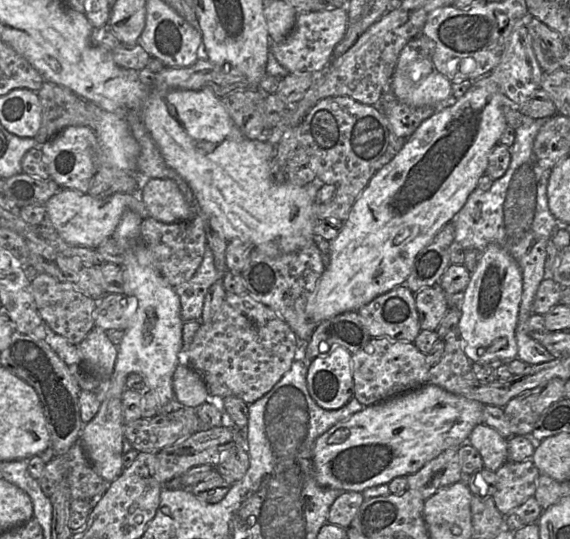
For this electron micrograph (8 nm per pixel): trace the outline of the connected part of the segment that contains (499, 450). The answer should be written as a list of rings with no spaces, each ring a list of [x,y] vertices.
[[[483,423],[476,425],[467,442],[481,454],[484,468],[496,472],[508,461],[508,439]]]

